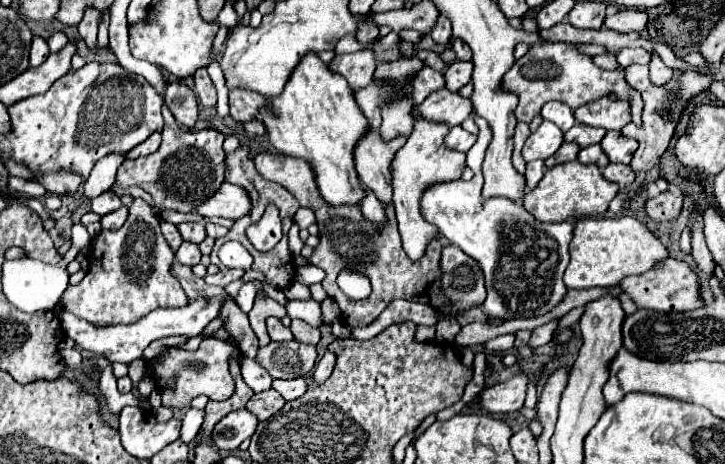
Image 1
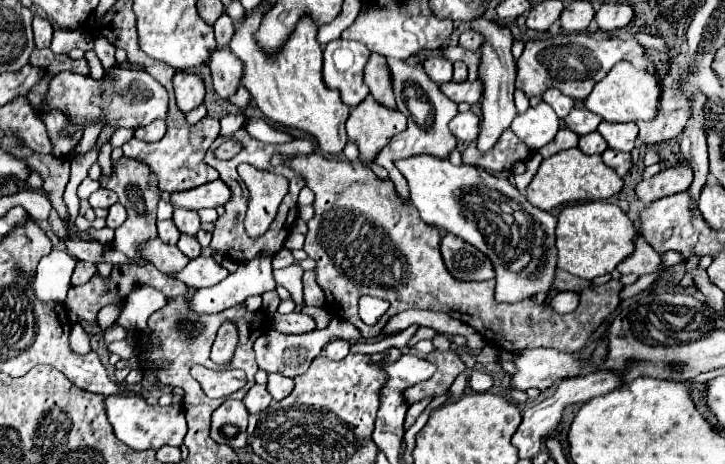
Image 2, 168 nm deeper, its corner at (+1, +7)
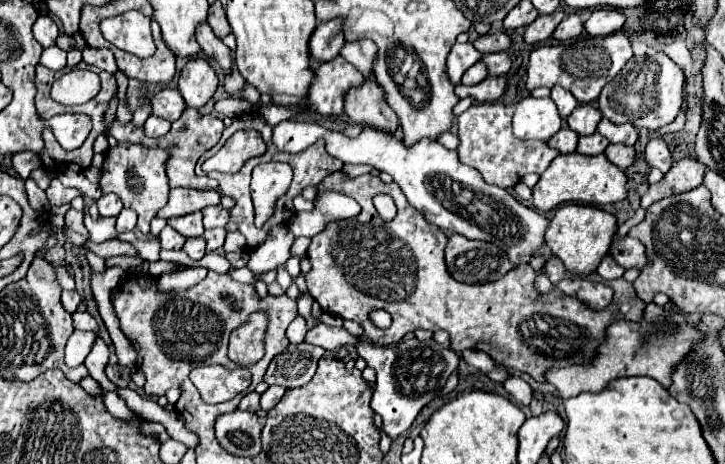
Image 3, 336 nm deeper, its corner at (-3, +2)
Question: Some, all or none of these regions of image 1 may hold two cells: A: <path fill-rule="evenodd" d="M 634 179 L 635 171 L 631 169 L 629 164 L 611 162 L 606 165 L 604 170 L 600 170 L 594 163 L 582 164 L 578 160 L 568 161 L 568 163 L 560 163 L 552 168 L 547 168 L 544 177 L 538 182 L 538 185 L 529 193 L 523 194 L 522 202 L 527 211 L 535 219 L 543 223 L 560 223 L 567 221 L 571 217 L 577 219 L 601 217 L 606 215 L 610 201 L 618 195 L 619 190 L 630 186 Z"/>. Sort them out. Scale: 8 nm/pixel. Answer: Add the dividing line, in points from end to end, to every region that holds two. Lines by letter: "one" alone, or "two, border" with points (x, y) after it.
A: two, border (601, 170), (600, 172), (603, 176), (615, 182), (621, 189)

